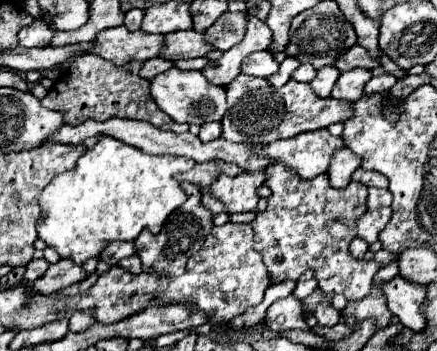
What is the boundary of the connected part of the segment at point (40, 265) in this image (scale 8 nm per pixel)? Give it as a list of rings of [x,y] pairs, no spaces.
[[[32,259],[32,261],[26,265],[24,279],[26,279],[28,283],[32,283],[32,281],[36,281],[38,277],[42,277],[42,275],[46,273],[46,269],[48,269],[48,263],[46,263],[44,259]]]

